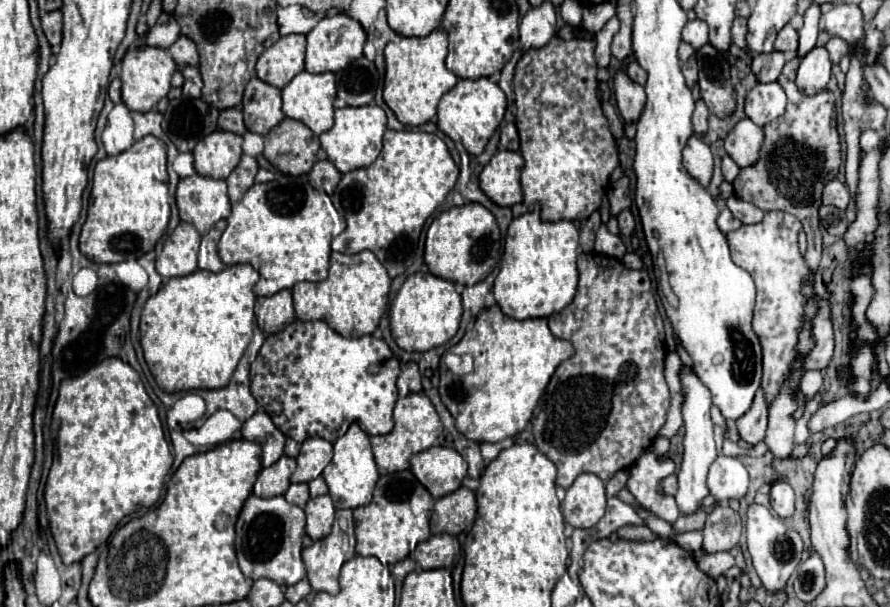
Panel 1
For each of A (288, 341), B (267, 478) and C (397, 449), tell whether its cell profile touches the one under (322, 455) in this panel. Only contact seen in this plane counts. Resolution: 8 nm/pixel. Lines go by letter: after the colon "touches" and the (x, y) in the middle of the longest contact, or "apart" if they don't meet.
A: touches (315, 437)
B: touches (293, 471)
C: apart

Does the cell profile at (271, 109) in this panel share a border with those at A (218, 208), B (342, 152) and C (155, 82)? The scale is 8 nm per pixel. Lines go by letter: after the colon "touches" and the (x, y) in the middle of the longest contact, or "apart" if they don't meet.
A: apart
B: apart
C: apart

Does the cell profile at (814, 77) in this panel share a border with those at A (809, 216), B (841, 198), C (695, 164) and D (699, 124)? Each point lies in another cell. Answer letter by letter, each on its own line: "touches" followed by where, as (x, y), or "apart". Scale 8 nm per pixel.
A: touches (798, 88)
B: apart
C: apart
D: apart

